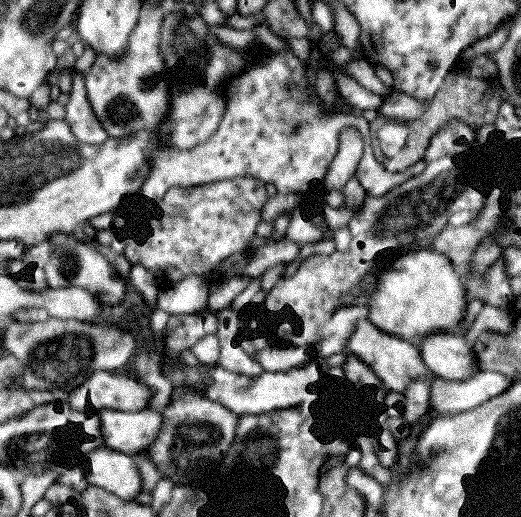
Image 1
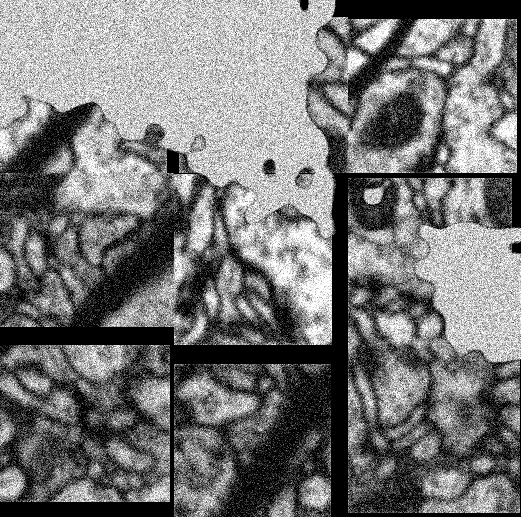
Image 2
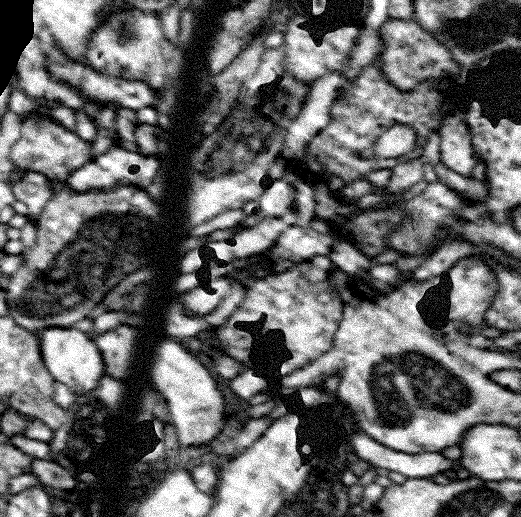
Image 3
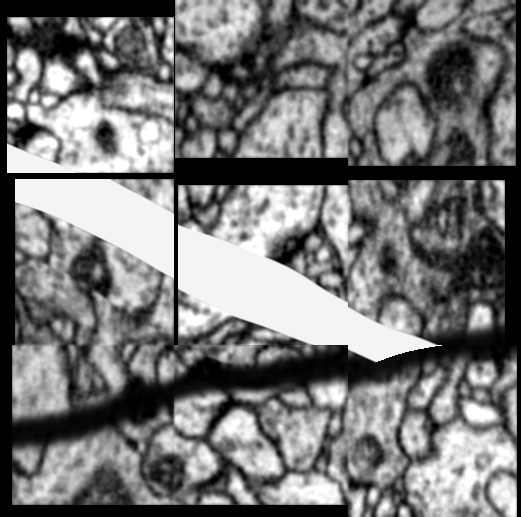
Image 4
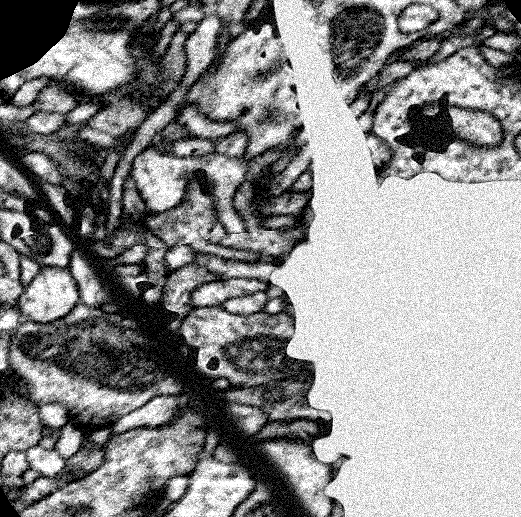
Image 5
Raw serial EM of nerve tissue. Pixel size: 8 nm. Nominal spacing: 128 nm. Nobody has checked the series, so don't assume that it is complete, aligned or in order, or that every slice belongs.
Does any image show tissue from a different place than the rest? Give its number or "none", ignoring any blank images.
none

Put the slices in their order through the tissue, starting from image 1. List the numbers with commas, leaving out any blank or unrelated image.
1, 3, 5, 2, 4

